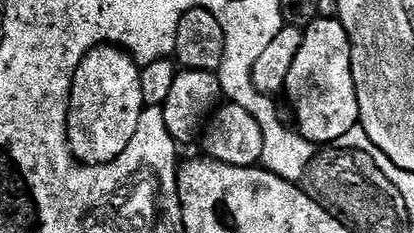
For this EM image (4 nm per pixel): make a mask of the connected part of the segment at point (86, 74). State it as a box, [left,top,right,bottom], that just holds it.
[68,44,146,164]

